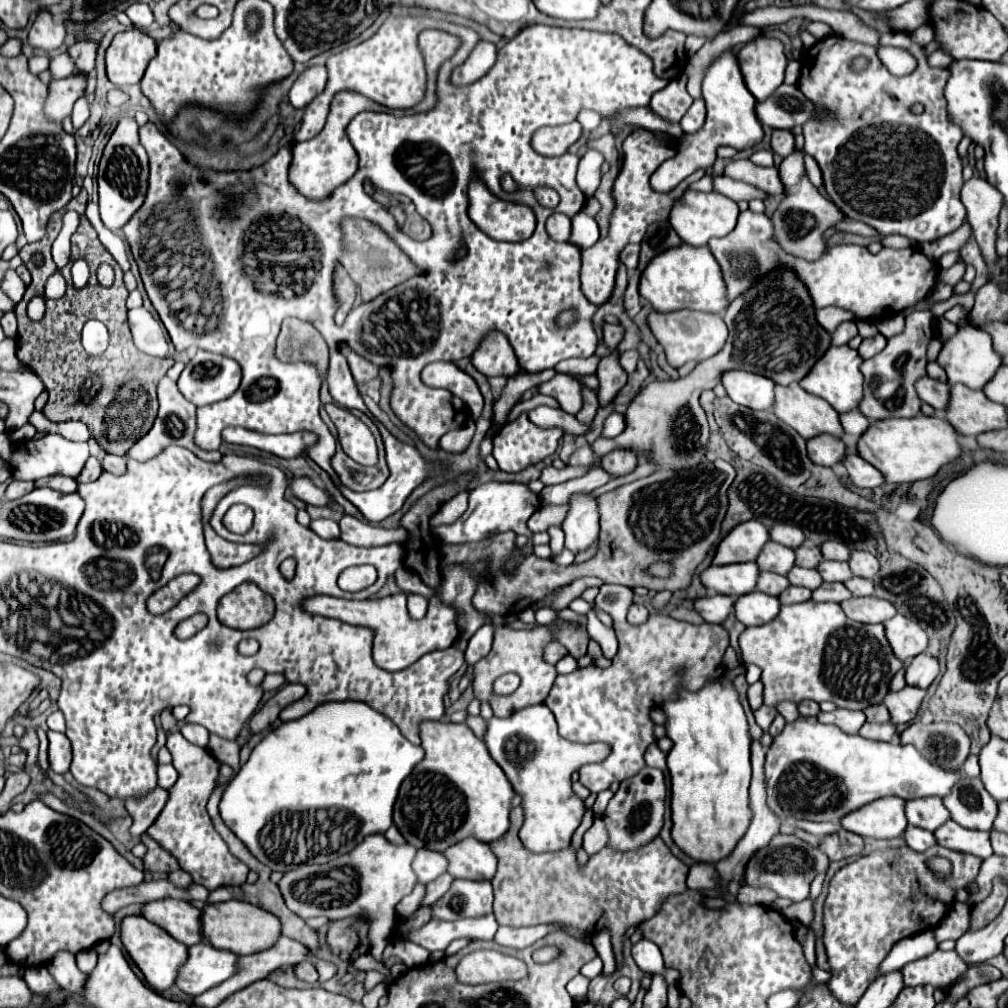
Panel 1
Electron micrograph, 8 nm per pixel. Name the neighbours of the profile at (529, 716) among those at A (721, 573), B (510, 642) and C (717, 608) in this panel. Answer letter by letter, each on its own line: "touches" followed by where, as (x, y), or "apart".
A: apart
B: touches (516, 710)
C: apart

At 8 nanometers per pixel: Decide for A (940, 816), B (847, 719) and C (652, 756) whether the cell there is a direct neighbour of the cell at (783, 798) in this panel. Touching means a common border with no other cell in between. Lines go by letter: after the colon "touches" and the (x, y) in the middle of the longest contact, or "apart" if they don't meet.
A: touches (926, 796)
B: touches (835, 726)
C: apart

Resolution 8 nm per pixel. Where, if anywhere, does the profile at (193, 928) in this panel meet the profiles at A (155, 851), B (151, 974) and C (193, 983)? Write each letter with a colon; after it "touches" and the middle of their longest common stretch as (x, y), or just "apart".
A: apart
B: touches (165, 930)
C: touches (197, 944)

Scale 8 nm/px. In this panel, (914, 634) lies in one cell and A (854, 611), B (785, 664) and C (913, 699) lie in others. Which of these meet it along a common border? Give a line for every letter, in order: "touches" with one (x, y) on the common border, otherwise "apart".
A: touches (890, 618)
B: touches (891, 646)
C: apart

